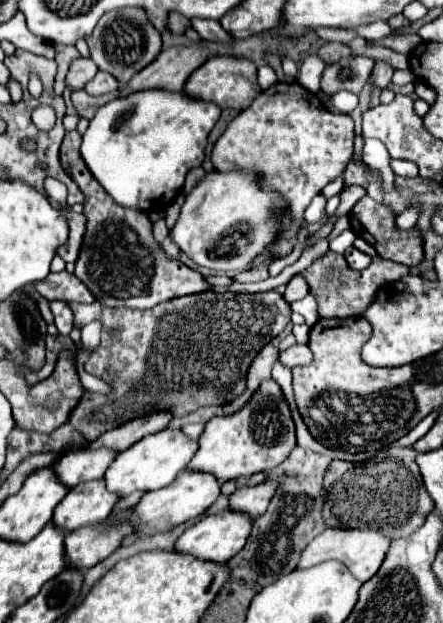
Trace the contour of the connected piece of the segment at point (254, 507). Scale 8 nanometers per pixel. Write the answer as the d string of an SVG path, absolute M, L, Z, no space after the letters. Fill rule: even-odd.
M268 481L268 483L260 483L256 487L246 487L246 489L236 489L232 495L230 495L230 505L228 509L232 511L238 511L238 513L248 513L250 517L260 517L270 499L272 499L272 493L276 489L276 483L274 481Z

